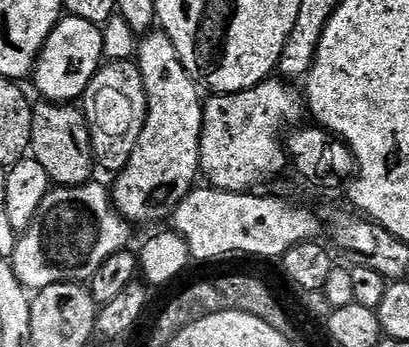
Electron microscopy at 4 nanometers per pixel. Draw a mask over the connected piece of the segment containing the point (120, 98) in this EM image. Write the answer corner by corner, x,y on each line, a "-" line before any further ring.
134,60
104,64
95,74
90,92
95,93
95,102
89,108
95,164
100,170
108,169
115,175
129,163
129,155
133,155
133,147
137,147
137,139
141,139
147,118
145,83
138,64

